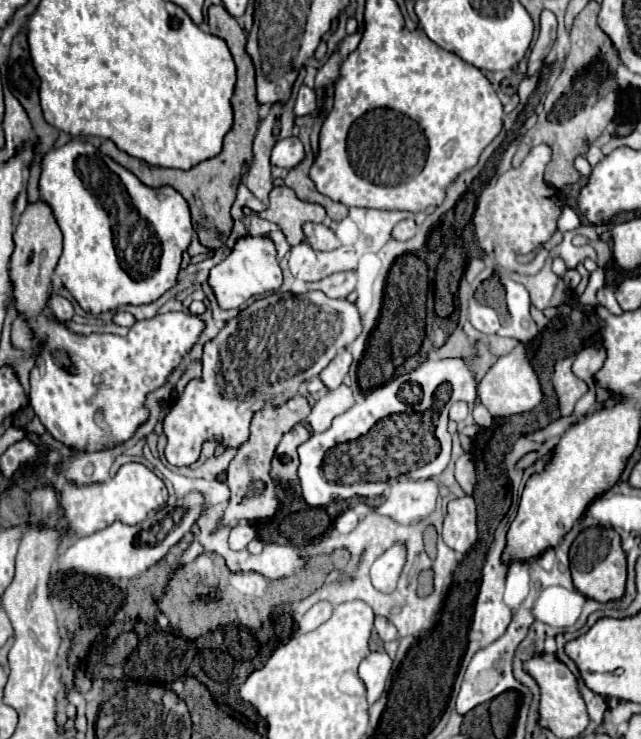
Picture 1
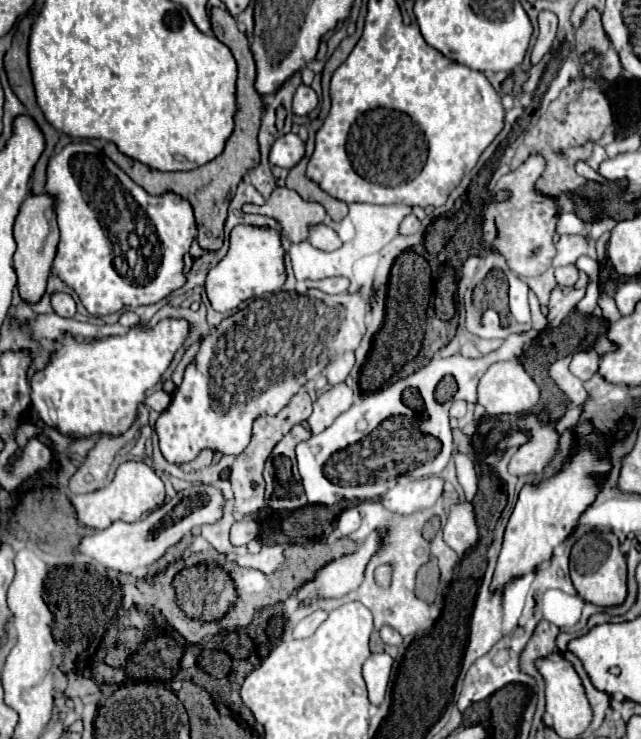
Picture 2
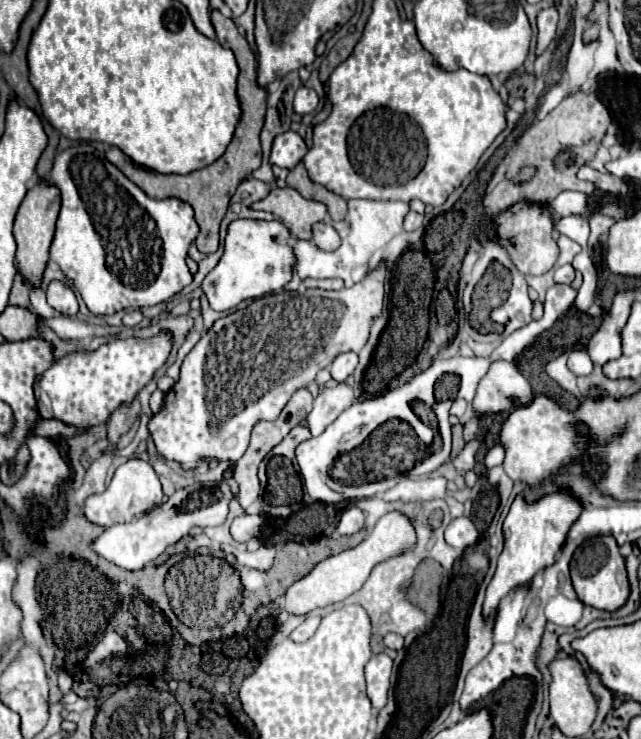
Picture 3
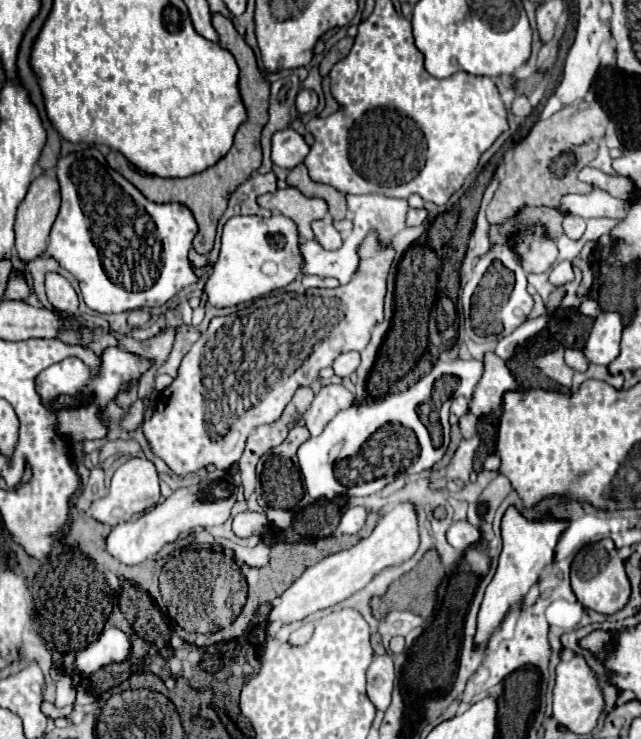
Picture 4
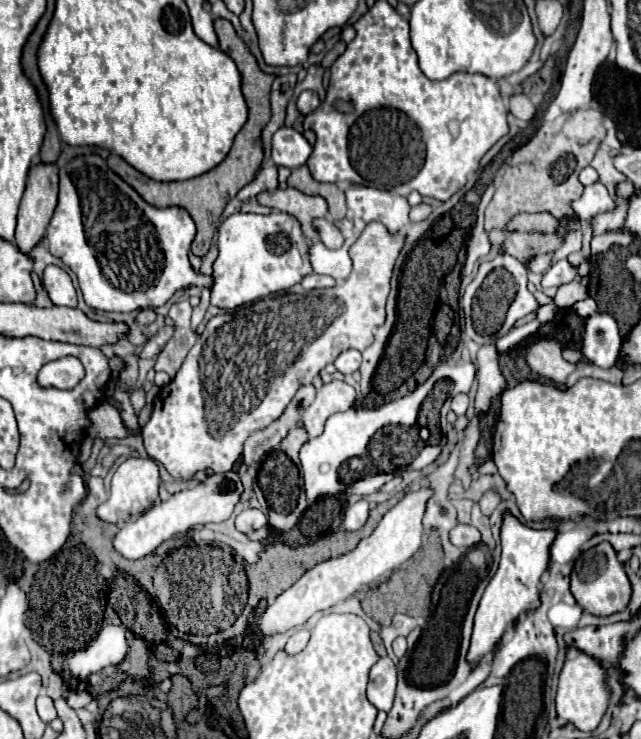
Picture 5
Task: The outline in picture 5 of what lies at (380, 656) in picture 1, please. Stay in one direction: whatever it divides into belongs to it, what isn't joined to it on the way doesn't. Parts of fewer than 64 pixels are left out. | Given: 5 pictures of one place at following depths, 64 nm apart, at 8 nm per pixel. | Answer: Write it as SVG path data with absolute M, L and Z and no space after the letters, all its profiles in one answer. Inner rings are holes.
M386 656L380 658L372 670L370 670L370 682L368 682L368 700L378 708L388 712L394 702L396 692L396 666Z

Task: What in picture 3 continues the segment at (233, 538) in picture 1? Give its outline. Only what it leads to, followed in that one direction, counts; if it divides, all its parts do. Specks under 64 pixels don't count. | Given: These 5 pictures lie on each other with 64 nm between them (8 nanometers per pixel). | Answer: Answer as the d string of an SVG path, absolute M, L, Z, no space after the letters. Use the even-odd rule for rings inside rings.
M242 514L232 522L230 534L236 542L248 542L250 538L260 534L262 522L264 522L264 518L260 514Z

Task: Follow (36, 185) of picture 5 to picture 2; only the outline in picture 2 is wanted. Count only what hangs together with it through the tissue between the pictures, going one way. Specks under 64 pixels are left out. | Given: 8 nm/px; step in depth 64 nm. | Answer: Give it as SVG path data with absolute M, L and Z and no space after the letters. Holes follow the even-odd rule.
M46 194L38 196L28 196L26 202L22 204L16 224L14 224L14 240L18 244L18 250L14 254L14 270L18 276L18 292L20 298L26 300L28 304L40 302L40 298L46 292L46 282L52 270L52 262L56 258L56 248L60 242L60 230L56 224L56 210L54 210L54 200Z

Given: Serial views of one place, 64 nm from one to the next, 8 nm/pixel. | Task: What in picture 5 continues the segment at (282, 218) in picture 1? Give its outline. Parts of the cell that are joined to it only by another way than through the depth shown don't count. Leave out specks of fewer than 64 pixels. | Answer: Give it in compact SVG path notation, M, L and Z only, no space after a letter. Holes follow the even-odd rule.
M286 188L286 190L276 190L276 192L262 192L258 196L258 202L262 206L292 214L300 226L302 232L308 240L316 240L316 230L312 226L314 218L320 218L328 212L328 204L322 196L306 196L296 188Z

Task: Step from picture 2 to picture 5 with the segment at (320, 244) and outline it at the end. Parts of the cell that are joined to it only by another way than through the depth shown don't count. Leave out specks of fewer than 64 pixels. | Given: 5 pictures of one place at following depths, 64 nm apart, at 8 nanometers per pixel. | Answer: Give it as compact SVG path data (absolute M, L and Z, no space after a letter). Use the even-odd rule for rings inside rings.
M316 218L314 220L314 228L320 236L320 240L324 242L324 246L328 248L340 248L344 244L344 238L342 238L342 232L326 218Z

